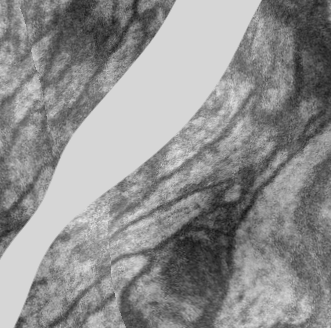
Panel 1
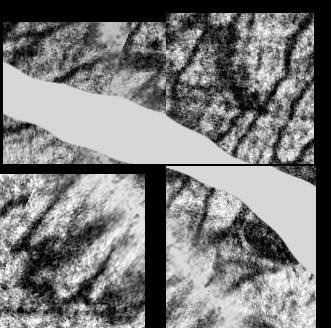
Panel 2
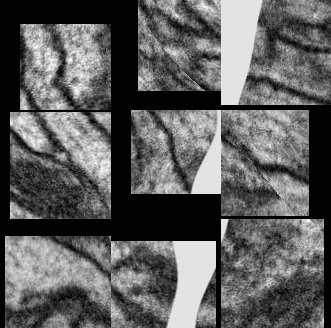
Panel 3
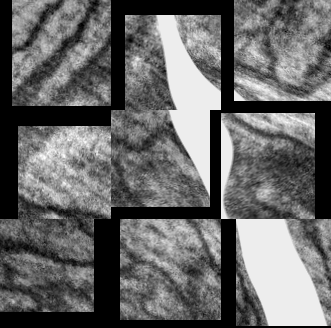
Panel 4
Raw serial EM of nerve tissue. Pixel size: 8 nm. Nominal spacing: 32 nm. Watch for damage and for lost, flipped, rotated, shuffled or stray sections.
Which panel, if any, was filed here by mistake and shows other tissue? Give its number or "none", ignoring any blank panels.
none

